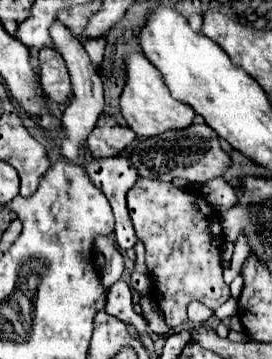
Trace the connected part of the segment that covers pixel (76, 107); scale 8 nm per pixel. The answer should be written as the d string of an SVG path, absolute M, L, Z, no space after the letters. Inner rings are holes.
M61 22L51 24L51 40L55 40L55 50L63 56L63 60L69 68L71 88L73 88L73 96L71 96L71 100L63 112L63 118L61 118L63 128L65 128L65 140L61 144L61 154L65 156L65 160L81 164L79 146L85 144L85 138L89 136L91 128L95 128L95 122L103 112L103 84L101 84L101 76L99 76L99 72L95 72L83 44Z

